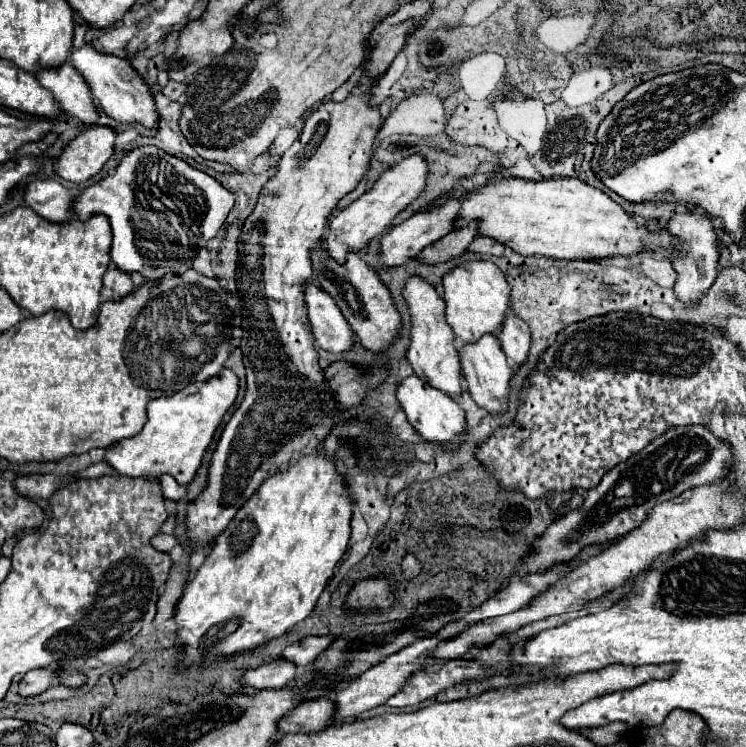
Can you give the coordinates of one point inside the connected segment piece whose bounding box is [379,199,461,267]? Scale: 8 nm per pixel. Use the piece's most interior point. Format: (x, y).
(404, 241)

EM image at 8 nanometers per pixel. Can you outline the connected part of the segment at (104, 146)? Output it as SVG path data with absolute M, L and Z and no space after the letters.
M101 125L79 133L65 145L63 153L53 163L55 173L73 183L83 183L91 179L113 155L113 141L115 131Z

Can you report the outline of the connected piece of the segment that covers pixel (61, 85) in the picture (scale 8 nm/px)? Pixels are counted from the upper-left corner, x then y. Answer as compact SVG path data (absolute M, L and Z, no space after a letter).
M71 63L39 71L37 81L55 95L67 115L77 117L83 125L95 125L99 121L93 93L89 91L83 75Z

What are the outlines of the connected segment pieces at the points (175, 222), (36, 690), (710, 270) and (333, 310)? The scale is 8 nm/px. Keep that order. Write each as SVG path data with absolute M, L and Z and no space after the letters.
M147 145L127 153L113 171L113 175L107 175L105 179L89 185L77 197L73 215L79 221L85 221L93 215L107 215L113 229L111 259L117 265L117 269L129 275L141 273L147 281L159 281L165 275L181 275L193 267L199 249L203 249L207 241L211 241L223 227L233 207L233 201L235 201L233 193L227 191L219 181L215 181L207 173L193 169L185 161L167 155L163 149L155 145Z
M33 669L29 673L25 673L25 677L19 683L17 695L19 697L33 697L33 695L41 695L43 691L49 689L49 685L55 679L55 671L53 669Z
M681 211L675 213L667 225L667 233L671 235L669 243L669 263L677 273L675 279L675 297L685 303L687 307L693 307L701 301L701 297L707 293L707 289L713 285L717 277L717 261L719 261L719 251L717 251L717 235L713 221L703 215L703 213L693 213L693 211Z
M307 285L305 301L317 345L329 353L349 351L355 345L355 333L329 293L321 291L315 285Z

